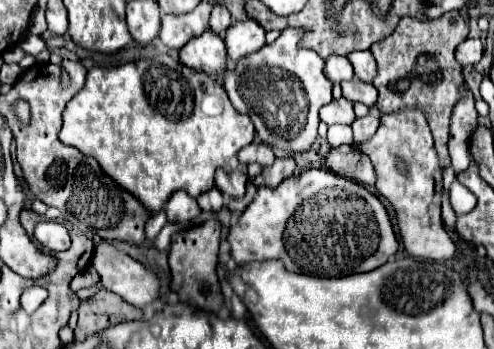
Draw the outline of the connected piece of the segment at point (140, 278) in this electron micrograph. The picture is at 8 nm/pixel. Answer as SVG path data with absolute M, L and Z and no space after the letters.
M101 242L95 246L95 254L93 254L93 266L95 270L99 272L101 276L101 284L119 294L125 302L129 302L131 306L135 308L145 308L147 304L153 304L157 298L159 298L159 288L161 288L161 282L159 282L159 276L149 270L147 266L143 266L141 262L133 260L131 256L127 256L125 252L119 252L113 244L109 242Z

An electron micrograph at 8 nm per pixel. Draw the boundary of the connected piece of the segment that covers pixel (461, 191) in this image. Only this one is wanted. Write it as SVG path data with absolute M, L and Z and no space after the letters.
M459 180L453 182L453 186L451 186L451 196L449 196L449 198L451 198L451 208L455 210L457 216L463 216L463 214L471 212L471 210L475 208L475 204L477 204L475 194L471 194Z

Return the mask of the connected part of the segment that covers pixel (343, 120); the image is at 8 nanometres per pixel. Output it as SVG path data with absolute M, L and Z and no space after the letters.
M345 98L333 100L319 110L319 118L321 118L321 122L325 122L329 126L331 124L353 124L353 120L355 120L353 104L347 102Z

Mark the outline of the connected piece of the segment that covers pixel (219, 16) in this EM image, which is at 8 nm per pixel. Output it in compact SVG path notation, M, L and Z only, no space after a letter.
M213 6L209 30L223 36L229 26L231 26L231 14L227 14L227 8L225 6Z

